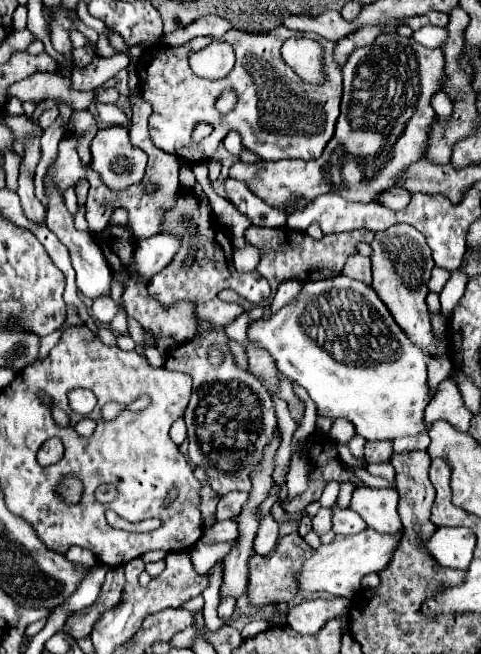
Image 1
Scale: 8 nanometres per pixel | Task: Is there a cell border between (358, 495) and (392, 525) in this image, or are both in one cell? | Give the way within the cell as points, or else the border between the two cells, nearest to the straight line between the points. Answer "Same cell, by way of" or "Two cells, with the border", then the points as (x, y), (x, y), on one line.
Same cell, by way of (393, 524)

